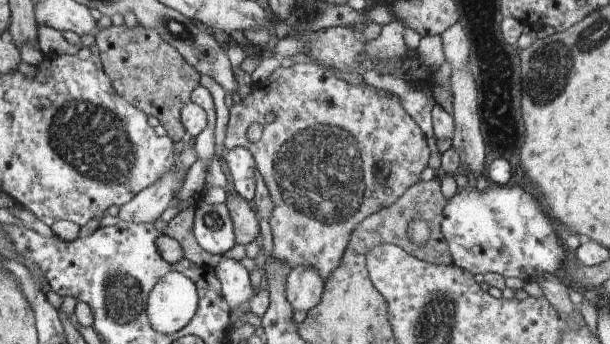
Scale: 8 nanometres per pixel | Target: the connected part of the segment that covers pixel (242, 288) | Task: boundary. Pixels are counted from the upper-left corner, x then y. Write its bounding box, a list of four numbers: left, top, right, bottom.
[214,256,252,310]

